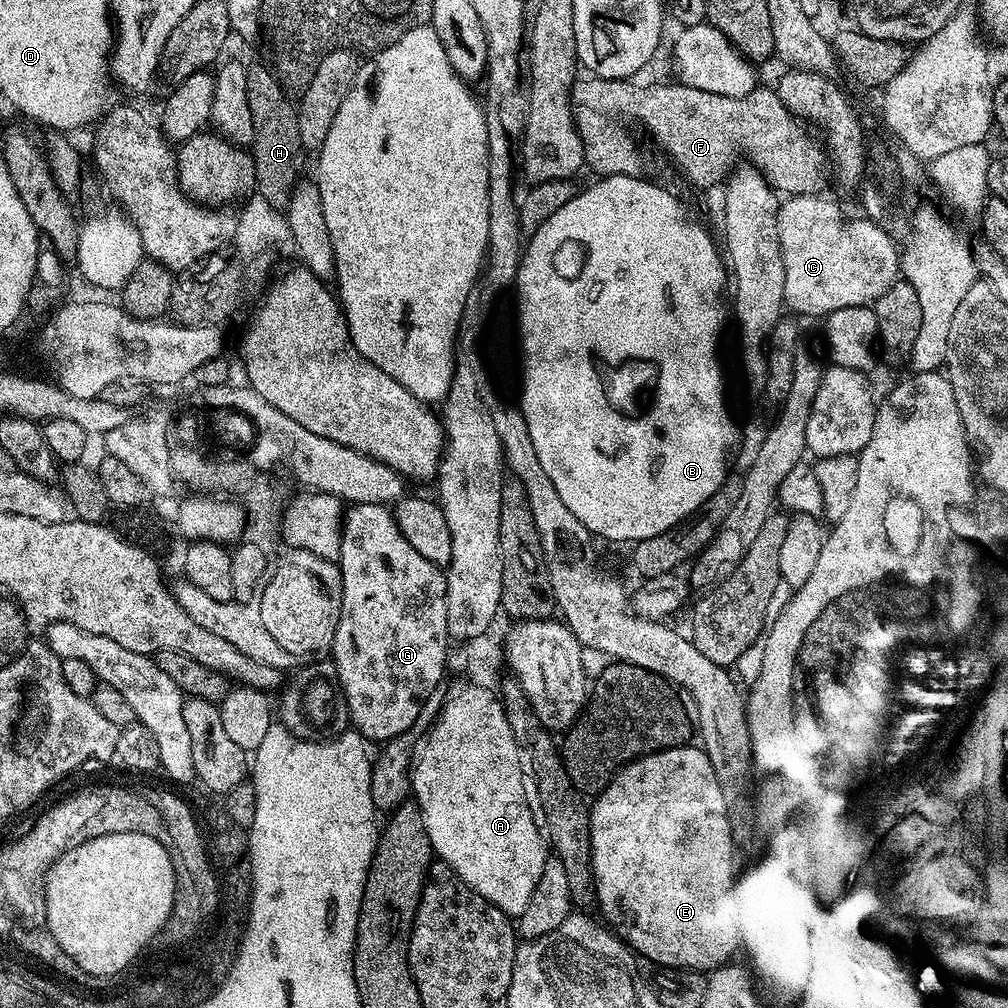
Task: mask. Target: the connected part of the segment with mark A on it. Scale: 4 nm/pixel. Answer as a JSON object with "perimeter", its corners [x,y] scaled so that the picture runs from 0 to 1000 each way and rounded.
{"perimeter":[[[459,678],[449,681],[444,695],[436,699],[428,715],[429,723],[408,743],[407,786],[417,802],[430,846],[445,857],[483,897],[494,899],[505,911],[514,911],[522,903],[530,879],[534,879],[542,838],[528,814],[522,767],[510,728],[506,728],[506,716],[502,716],[499,697],[491,686],[476,679]]]}

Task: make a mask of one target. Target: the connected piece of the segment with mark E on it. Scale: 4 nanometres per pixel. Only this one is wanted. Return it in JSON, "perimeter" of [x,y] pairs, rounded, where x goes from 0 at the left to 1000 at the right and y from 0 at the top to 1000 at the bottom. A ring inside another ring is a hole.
{"perimeter":[[[676,740],[658,742],[652,746],[642,746],[630,754],[623,755],[604,774],[599,785],[590,791],[585,798],[583,808],[583,843],[587,856],[587,876],[589,893],[595,896],[594,908],[598,916],[610,925],[628,945],[638,951],[647,952],[651,956],[659,956],[663,960],[685,960],[688,964],[701,966],[708,960],[716,960],[727,951],[726,943],[732,940],[732,926],[728,908],[728,876],[726,877],[726,831],[724,815],[718,803],[715,783],[704,760],[704,752],[700,752],[697,742],[693,740]]]}

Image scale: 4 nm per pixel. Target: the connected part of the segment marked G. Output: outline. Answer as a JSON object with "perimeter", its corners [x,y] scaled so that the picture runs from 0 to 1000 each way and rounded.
{"perimeter":[[[350,499],[342,507],[341,518],[337,521],[335,563],[337,564],[337,580],[339,581],[337,612],[335,613],[335,621],[331,625],[331,637],[329,638],[327,654],[333,661],[333,668],[337,674],[337,684],[340,685],[341,694],[345,698],[345,713],[348,721],[356,726],[362,735],[377,734],[376,736],[384,736],[392,734],[405,728],[401,726],[407,725],[412,718],[415,718],[419,695],[430,689],[429,682],[439,673],[440,669],[442,670],[441,655],[446,644],[446,632],[442,621],[441,568],[438,566],[438,561],[423,558],[423,554],[419,554],[419,550],[415,550],[415,546],[411,546],[411,542],[407,542],[407,538],[403,538],[399,526],[395,526],[392,511],[380,500]]]}

